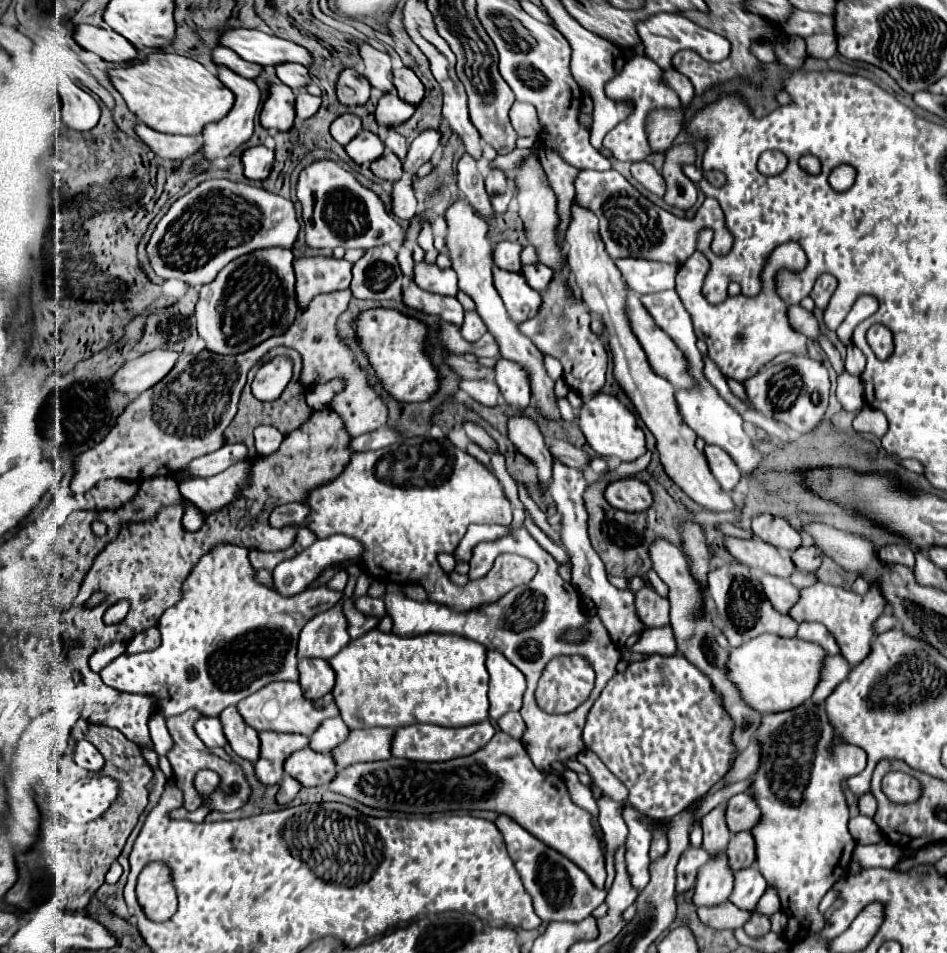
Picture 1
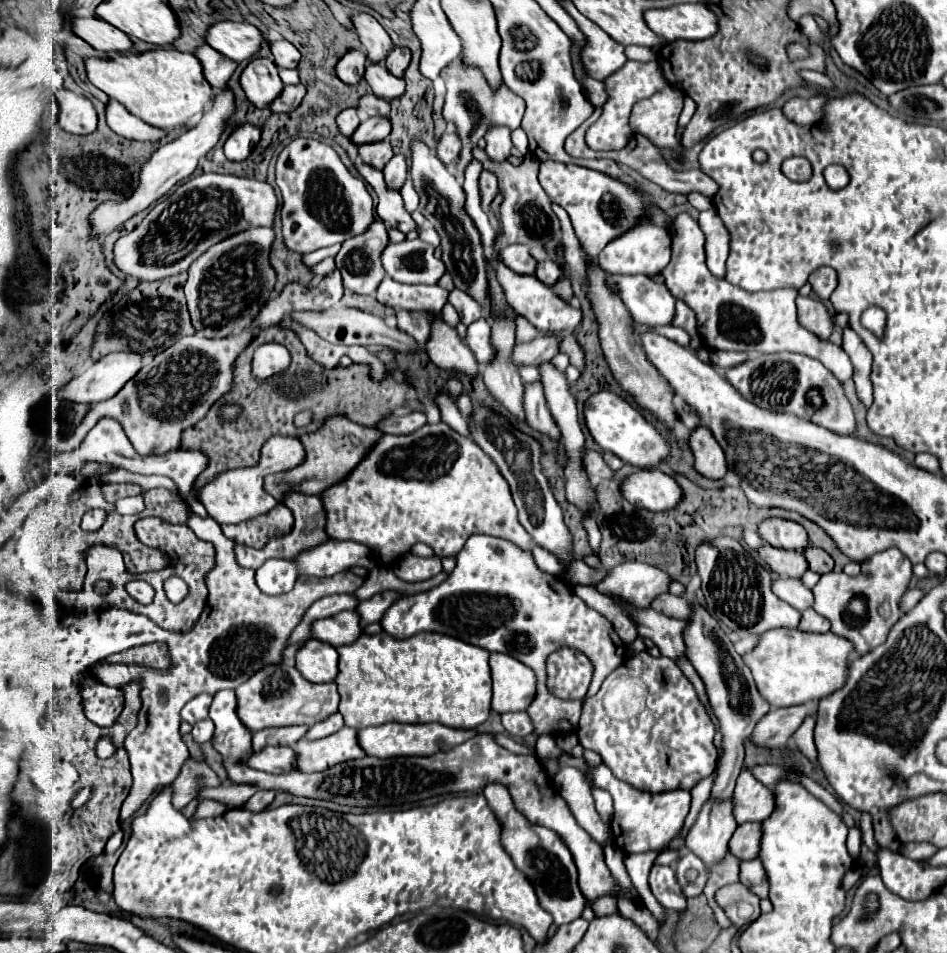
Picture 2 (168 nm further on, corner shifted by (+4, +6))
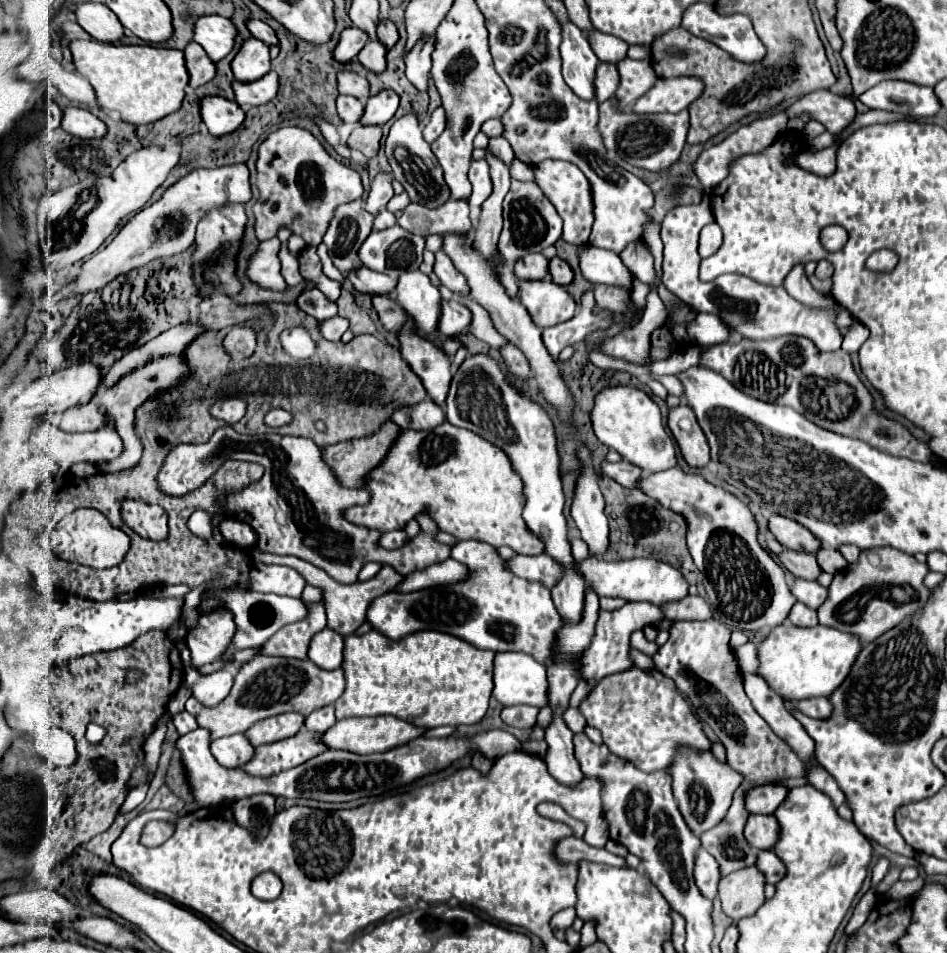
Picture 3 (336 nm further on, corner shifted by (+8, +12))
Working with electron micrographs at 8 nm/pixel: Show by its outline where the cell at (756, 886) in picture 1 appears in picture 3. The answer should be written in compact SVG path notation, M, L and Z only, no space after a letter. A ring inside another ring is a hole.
M772 850L758 852L758 868L762 868L762 872L766 874L768 884L778 884L786 876L786 866Z

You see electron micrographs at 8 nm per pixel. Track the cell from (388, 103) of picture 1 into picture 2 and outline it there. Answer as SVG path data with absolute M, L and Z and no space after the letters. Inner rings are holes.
M368 64L364 78L370 84L372 94L386 100L386 102L400 98L404 94L404 90L406 90L404 80L392 78L392 74L388 70L384 70L382 64Z

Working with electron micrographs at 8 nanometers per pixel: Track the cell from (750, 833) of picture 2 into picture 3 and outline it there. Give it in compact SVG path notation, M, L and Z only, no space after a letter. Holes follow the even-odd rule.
M752 814L746 828L744 828L744 836L750 842L752 848L756 850L772 850L774 844L780 838L780 826L778 820L774 816L756 816Z

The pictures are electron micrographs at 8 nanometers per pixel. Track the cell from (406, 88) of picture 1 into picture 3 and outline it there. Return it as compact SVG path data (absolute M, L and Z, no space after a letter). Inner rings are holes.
M380 20L378 22L378 26L376 26L376 34L378 34L378 40L386 46L386 48L390 48L390 46L394 46L396 44L396 40L398 40L398 30L396 30L396 26L392 24L392 20Z

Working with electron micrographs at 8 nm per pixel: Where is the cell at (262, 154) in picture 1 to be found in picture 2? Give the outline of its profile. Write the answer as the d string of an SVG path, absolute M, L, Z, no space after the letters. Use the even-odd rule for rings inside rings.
M244 124L230 134L230 138L224 144L224 154L232 162L242 162L252 154L258 142L260 142L260 128L252 124Z

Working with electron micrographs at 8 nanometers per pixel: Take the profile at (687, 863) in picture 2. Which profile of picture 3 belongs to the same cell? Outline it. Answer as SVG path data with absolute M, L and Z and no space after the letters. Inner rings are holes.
M700 848L698 852L698 864L694 868L694 878L698 882L700 892L706 898L714 898L718 894L718 882L720 882L720 866L714 860L714 856L710 856L704 848Z

